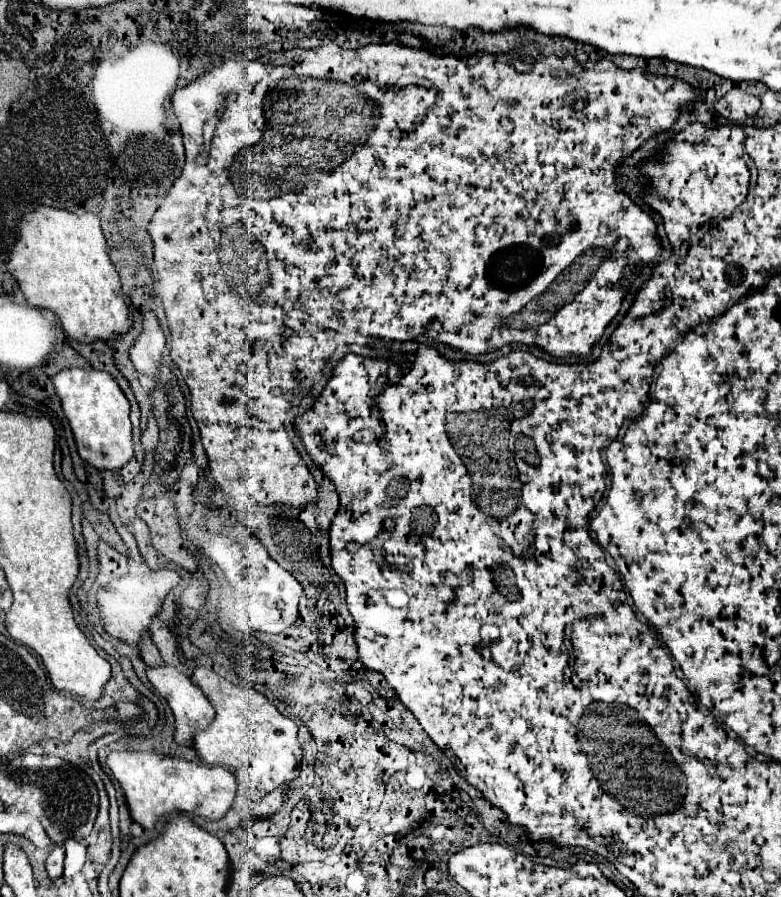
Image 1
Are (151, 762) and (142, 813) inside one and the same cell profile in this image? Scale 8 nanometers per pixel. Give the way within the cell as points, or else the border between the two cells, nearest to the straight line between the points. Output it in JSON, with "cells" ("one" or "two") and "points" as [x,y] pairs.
{"cells":"one","points":[[147,788]]}

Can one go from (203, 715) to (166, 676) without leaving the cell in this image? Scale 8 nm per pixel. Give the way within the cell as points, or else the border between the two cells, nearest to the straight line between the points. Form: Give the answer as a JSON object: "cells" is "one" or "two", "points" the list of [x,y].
{"cells":"one","points":[[184,697]]}

